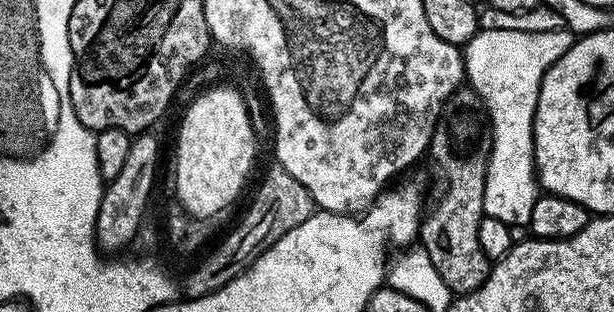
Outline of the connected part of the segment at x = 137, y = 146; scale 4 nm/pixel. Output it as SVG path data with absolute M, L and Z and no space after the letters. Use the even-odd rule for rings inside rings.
M147 131L133 135L130 155L118 178L107 181L96 219L96 242L101 253L116 254L119 248L127 249L139 222L146 217L148 199L156 184L156 171L160 168L160 140L152 135L156 134Z

